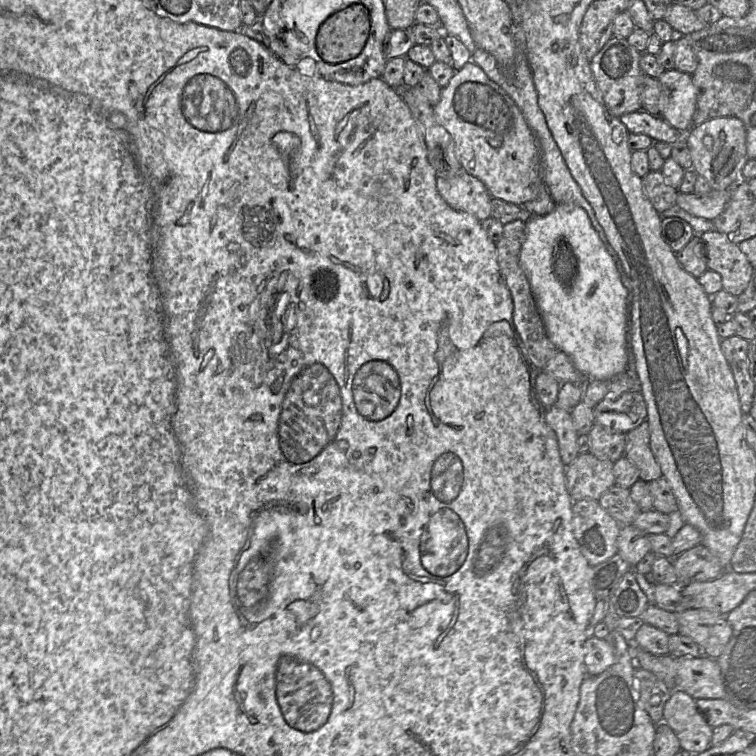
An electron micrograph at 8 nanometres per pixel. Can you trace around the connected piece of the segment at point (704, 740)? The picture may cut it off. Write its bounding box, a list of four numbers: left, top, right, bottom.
[663,689,713,755]

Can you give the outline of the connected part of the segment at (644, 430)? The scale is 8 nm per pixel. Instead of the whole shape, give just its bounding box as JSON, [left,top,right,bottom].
[624,420,663,482]

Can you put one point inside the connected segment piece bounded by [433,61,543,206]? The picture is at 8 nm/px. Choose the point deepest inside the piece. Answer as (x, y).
(492, 141)

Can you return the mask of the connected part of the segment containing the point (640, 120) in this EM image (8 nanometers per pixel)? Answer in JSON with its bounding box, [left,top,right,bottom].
[619,110,685,144]

